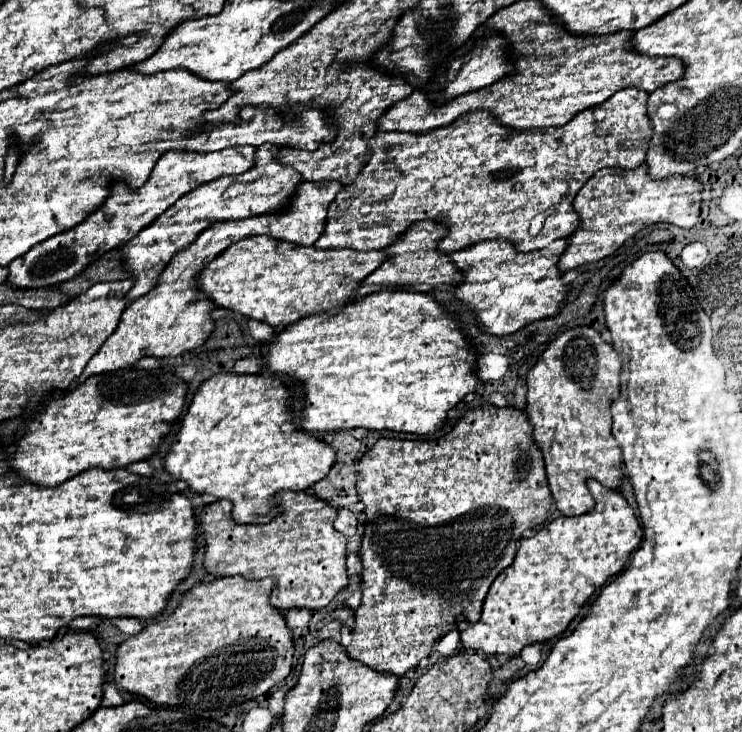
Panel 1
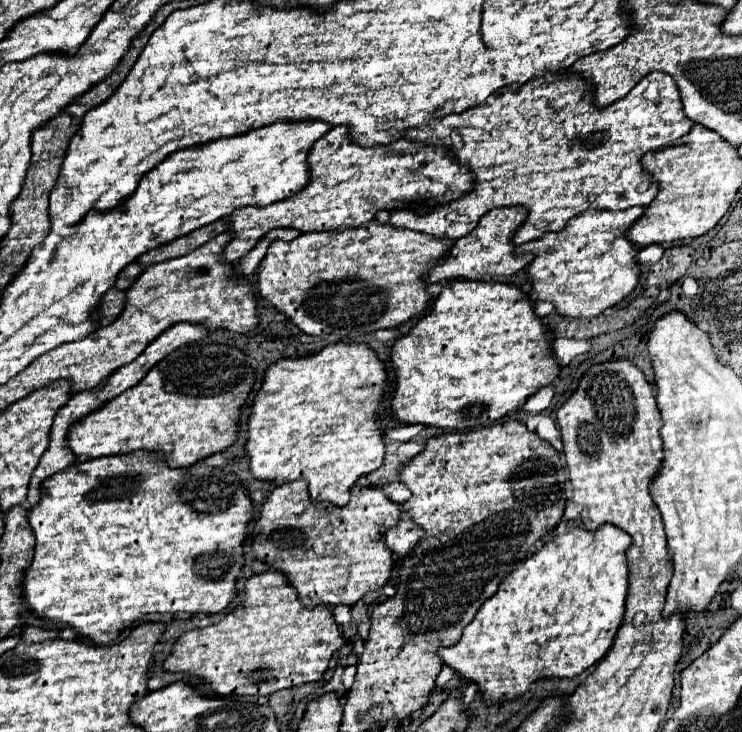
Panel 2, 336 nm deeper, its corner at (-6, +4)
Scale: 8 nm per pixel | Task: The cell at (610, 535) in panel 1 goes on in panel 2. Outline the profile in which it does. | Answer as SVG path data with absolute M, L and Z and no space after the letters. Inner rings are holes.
M604 524L596 532L572 528L562 536L556 536L502 582L494 598L488 598L476 618L464 628L456 646L438 650L444 666L450 666L462 680L476 684L486 706L500 700L514 700L538 680L574 678L582 674L606 656L622 624L628 592L628 546L630 538L612 524Z

